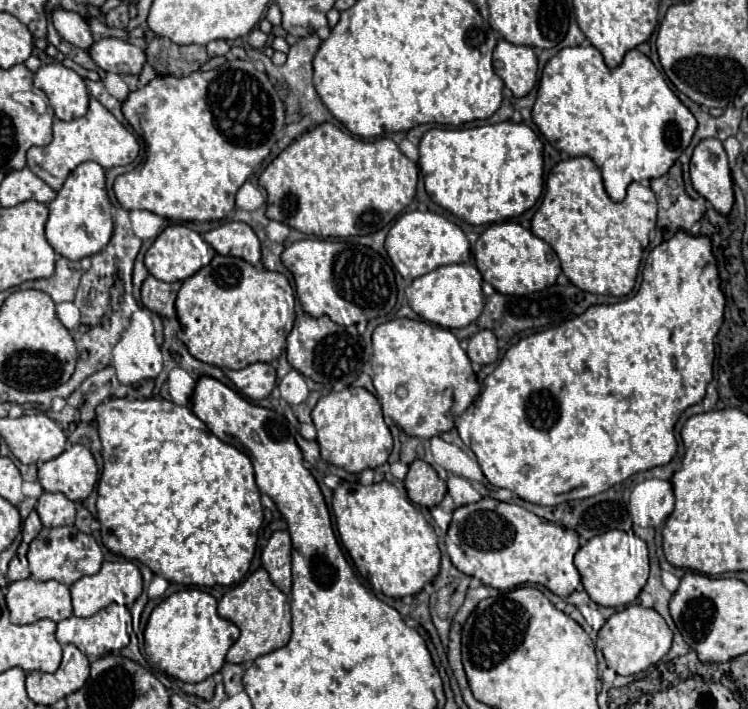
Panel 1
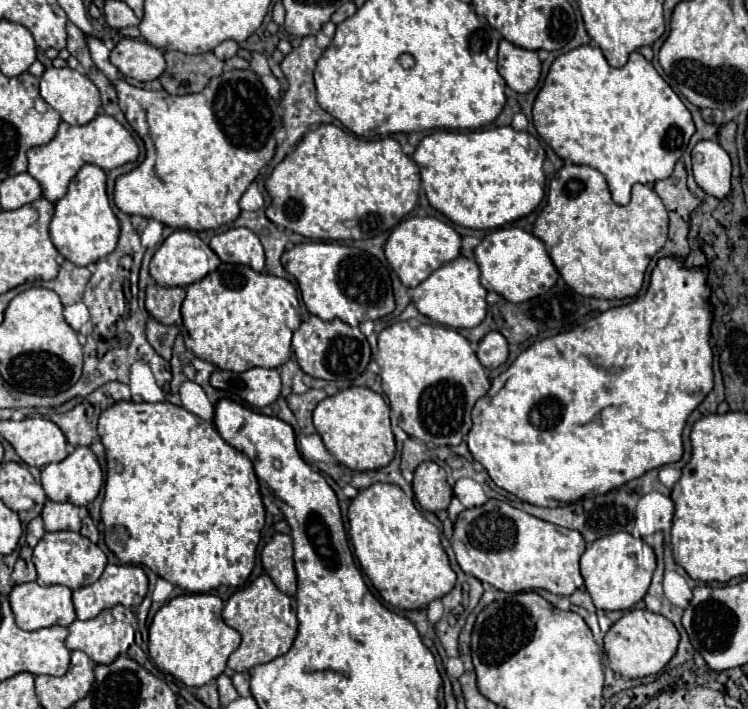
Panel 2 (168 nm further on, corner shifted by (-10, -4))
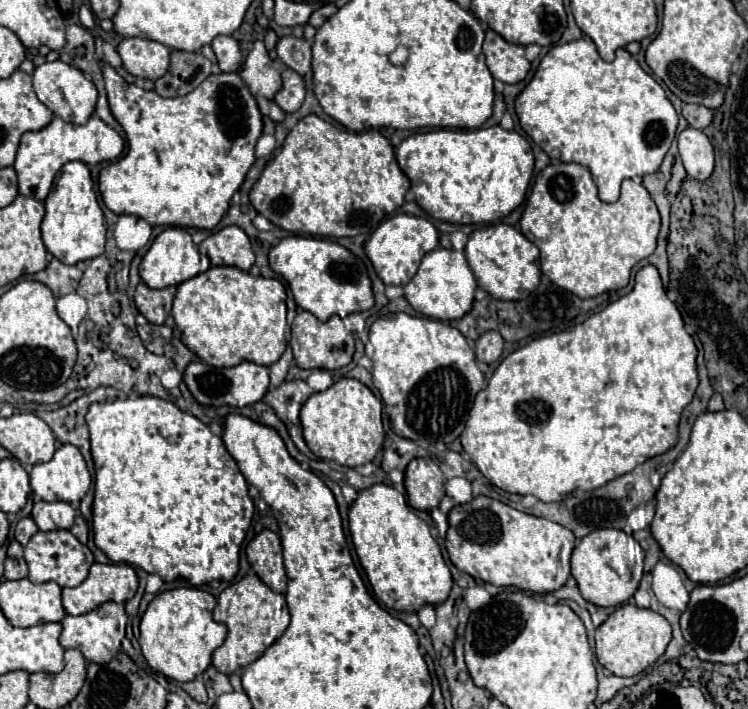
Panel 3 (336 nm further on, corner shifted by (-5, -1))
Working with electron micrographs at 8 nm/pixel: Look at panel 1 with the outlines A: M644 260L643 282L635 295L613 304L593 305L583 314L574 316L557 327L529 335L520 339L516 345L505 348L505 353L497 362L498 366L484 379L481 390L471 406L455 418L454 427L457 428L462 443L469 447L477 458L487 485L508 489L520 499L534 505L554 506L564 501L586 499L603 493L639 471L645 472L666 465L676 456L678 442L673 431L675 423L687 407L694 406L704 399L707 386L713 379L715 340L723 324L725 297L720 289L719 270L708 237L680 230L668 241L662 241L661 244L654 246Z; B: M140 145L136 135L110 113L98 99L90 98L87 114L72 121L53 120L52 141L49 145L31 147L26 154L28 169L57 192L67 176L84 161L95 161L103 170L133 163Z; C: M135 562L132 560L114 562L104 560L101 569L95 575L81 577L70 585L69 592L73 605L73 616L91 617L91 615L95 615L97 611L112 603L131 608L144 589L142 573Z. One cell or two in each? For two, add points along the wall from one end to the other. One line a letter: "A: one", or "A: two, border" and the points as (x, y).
A: one
B: one
C: one

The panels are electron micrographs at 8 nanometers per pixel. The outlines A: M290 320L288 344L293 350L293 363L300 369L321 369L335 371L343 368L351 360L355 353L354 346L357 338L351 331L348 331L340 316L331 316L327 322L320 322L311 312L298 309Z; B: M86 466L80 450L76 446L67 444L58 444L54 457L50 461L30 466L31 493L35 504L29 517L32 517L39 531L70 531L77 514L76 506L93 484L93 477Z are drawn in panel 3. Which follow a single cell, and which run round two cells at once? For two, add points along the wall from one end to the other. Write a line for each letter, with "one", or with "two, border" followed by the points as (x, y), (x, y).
A: one
B: two, border (35, 500), (67, 501), (75, 506)

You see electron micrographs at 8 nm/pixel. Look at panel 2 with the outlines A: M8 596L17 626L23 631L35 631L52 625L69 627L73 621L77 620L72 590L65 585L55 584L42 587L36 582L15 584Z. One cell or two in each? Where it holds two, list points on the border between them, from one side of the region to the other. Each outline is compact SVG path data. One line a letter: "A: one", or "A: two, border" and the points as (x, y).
A: one

